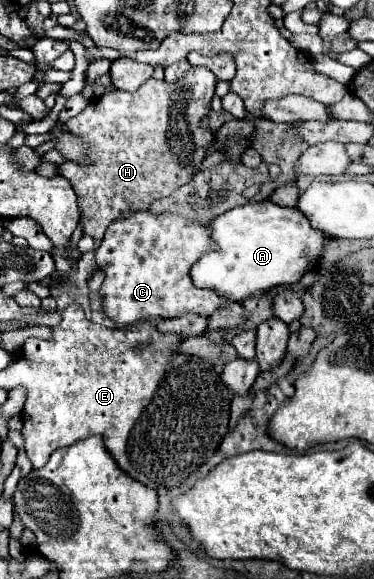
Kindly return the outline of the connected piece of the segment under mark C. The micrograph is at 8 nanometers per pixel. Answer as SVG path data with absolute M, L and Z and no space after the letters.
M134 211L124 217L118 217L108 229L106 235L96 249L96 263L98 269L104 273L104 281L100 285L102 307L104 313L118 325L132 325L136 321L150 321L150 319L174 319L186 313L196 313L210 317L216 309L226 307L230 301L220 297L212 289L198 289L190 279L190 267L208 251L214 251L216 243L210 237L210 225L190 221L176 213L160 213L154 215L150 211Z

